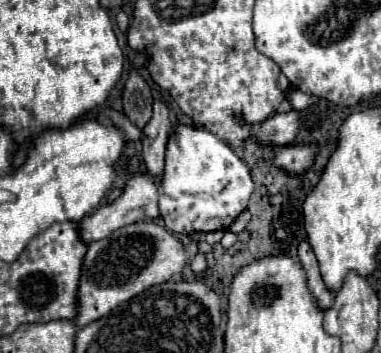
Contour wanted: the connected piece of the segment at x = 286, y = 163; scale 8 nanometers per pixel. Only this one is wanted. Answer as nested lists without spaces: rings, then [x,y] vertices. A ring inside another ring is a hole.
[[[301,145],[301,147],[275,147],[275,157],[277,165],[283,169],[289,169],[289,173],[303,173],[307,167],[311,167],[313,157],[315,157],[315,147],[311,145]]]

